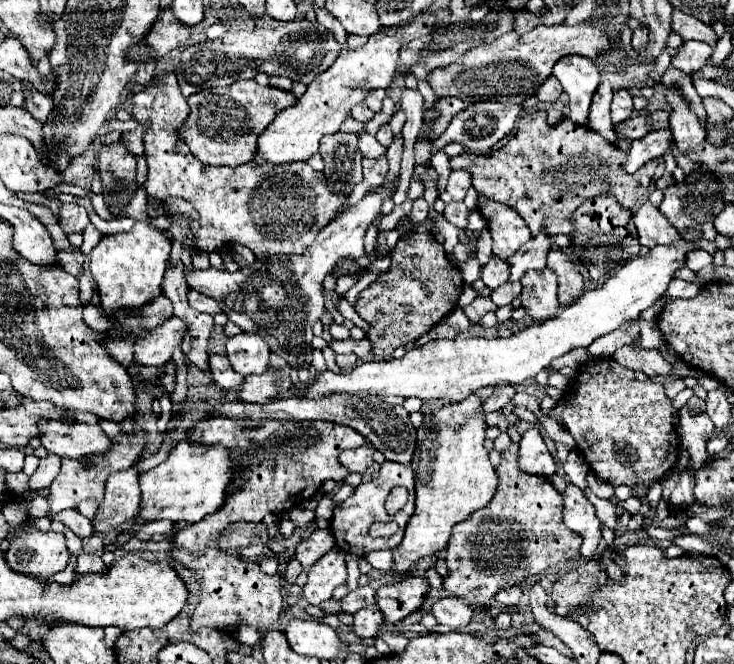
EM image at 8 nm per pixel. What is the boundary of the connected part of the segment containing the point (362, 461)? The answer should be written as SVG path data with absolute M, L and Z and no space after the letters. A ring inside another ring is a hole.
M373 444L355 450L343 450L339 454L339 464L343 464L349 472L365 472L369 466L373 466L373 452Z

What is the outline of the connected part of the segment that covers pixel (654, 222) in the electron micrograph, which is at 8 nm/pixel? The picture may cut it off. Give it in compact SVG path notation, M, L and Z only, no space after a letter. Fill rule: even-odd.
M641 204L633 214L633 224L639 232L639 242L645 248L655 248L657 244L673 244L681 240L679 232L667 224L665 216L651 204Z

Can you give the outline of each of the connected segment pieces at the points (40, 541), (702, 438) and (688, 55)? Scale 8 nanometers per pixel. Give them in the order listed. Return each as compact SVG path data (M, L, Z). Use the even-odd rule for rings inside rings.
M25 524L25 534L13 540L5 552L7 566L13 572L35 576L37 580L47 580L65 570L69 556L63 534L41 532L31 524Z
M693 396L679 410L677 434L681 446L691 454L691 470L697 472L707 462L707 442L715 434L715 426L705 410L705 400Z
M683 42L677 56L671 58L671 66L683 70L685 74L693 74L693 72L699 72L709 56L711 56L713 48L709 44L703 44L703 42Z

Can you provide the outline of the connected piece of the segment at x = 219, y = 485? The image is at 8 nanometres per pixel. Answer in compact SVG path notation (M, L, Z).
M179 442L167 460L153 470L141 474L141 510L139 516L145 520L171 520L171 522L199 522L203 516L217 512L225 500L227 484L233 480L233 462L225 446L191 444Z

